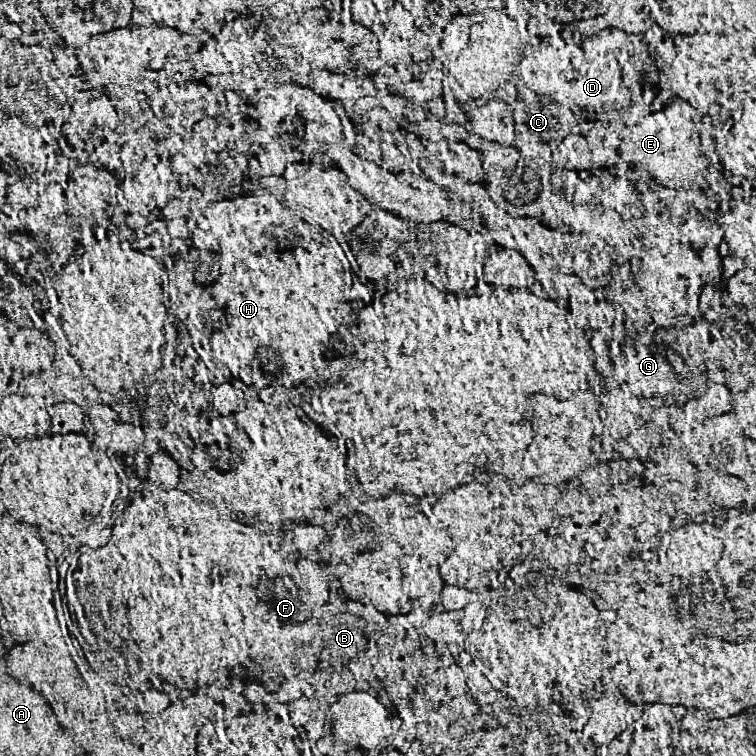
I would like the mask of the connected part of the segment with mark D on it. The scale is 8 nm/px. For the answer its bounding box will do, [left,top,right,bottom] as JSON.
[518,27,630,123]

